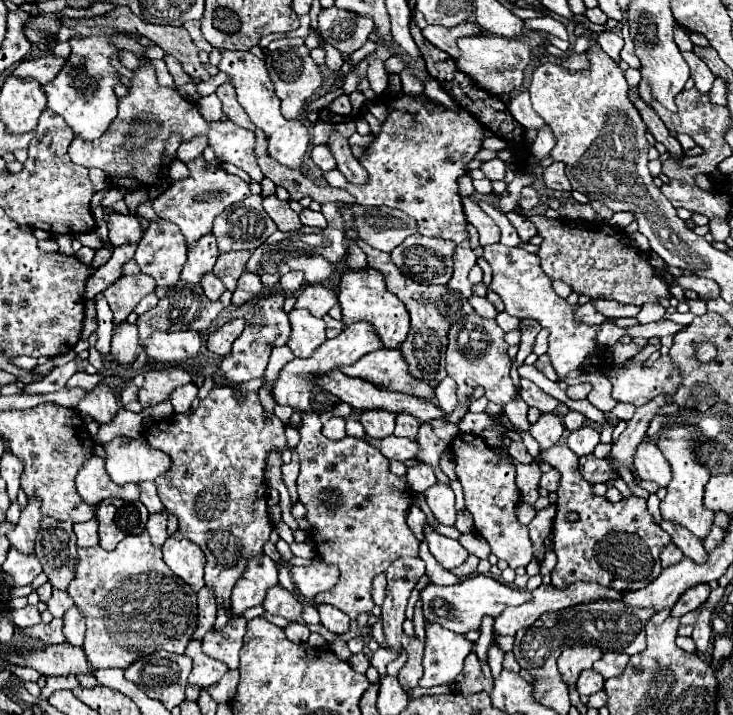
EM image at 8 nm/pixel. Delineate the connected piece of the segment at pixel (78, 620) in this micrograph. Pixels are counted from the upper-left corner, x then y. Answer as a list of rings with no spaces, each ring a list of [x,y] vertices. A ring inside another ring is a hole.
[[[72,606],[66,614],[66,620],[64,620],[64,634],[72,646],[82,646],[84,632],[86,632],[84,614],[76,606]]]

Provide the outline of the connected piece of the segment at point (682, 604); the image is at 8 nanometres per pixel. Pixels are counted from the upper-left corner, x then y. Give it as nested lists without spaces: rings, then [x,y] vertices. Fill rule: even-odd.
[[[698,584],[698,586],[688,588],[688,592],[684,592],[684,594],[678,598],[678,602],[674,604],[672,616],[680,618],[680,616],[684,616],[686,612],[692,612],[692,610],[700,608],[700,606],[708,600],[708,594],[710,594],[710,586],[708,586],[708,584]]]

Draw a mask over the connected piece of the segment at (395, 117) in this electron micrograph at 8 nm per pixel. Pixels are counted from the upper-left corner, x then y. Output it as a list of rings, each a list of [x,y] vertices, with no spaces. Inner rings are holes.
[[[398,96],[388,102],[388,114],[380,132],[368,144],[358,162],[368,172],[366,184],[352,184],[340,170],[324,174],[334,188],[348,190],[362,206],[390,206],[416,218],[418,232],[460,244],[468,238],[458,178],[468,174],[468,162],[482,150],[482,142],[492,136],[464,108],[450,110],[430,102],[426,96]],[[416,132],[415,138],[408,136]]]

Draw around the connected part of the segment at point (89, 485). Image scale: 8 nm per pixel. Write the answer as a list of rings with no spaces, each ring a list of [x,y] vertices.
[[[92,456],[82,464],[76,476],[76,486],[78,486],[78,494],[92,506],[100,504],[106,496],[118,496],[130,502],[136,502],[140,496],[136,484],[124,484],[124,486],[114,484],[108,472],[104,470],[104,460],[98,456]]]

